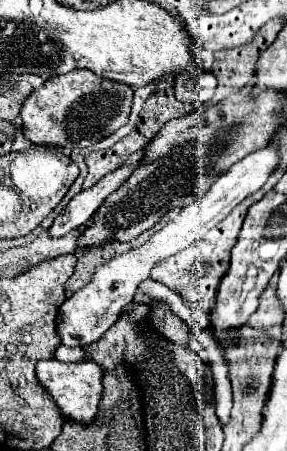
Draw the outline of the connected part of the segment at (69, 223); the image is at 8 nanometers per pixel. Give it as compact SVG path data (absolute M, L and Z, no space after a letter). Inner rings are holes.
M132 161L132 163L124 163L122 167L118 167L116 171L108 173L106 177L102 177L92 189L88 191L82 191L78 193L64 209L62 213L54 219L52 227L48 229L48 235L58 239L58 237L64 237L66 233L74 231L74 229L80 229L92 215L94 211L100 207L100 203L104 203L104 199L116 191L116 187L120 187L120 183L124 179L128 179L128 175L134 171L134 167L138 165L140 161Z

